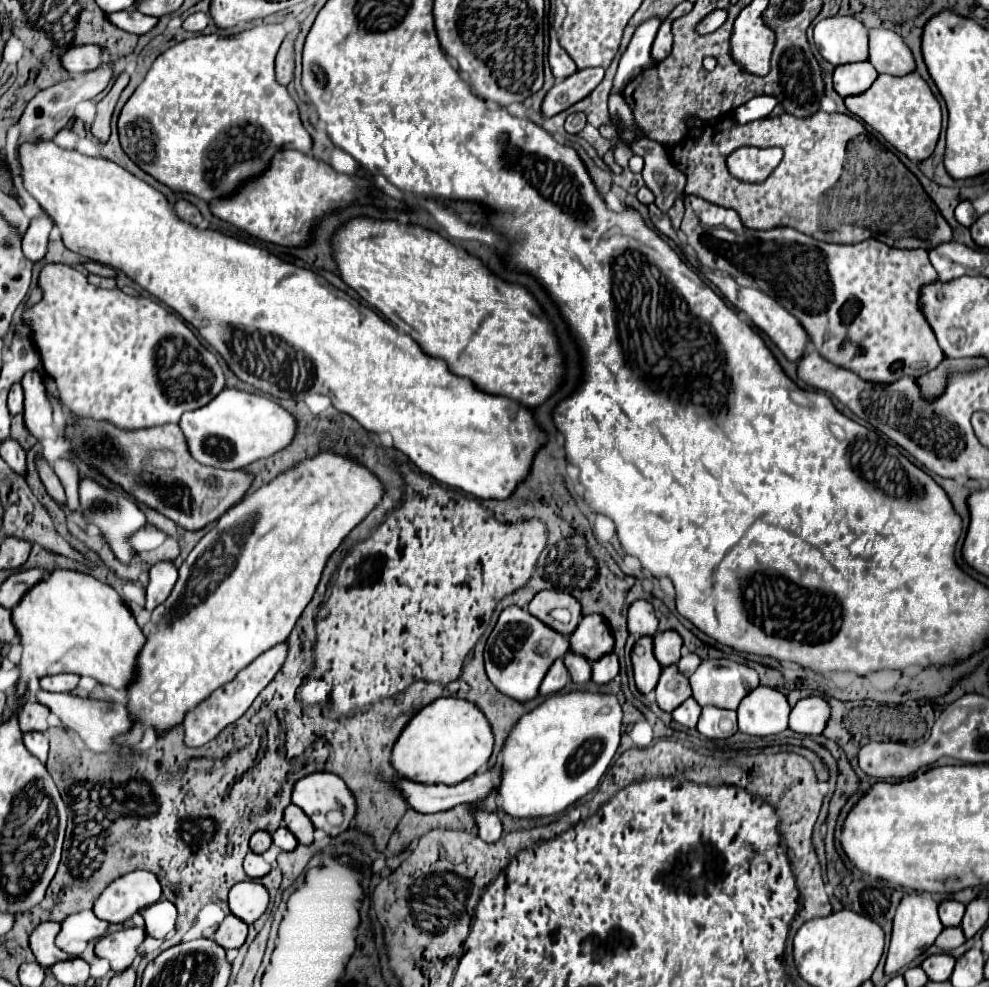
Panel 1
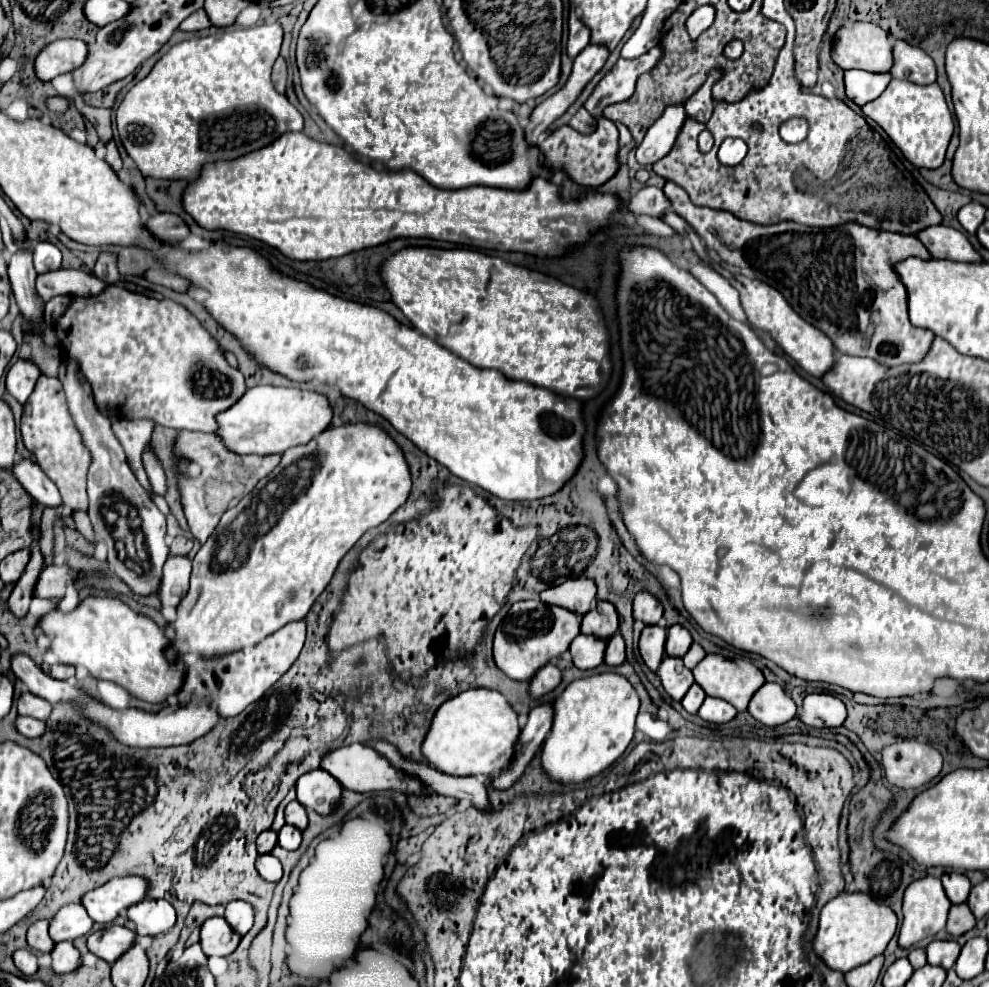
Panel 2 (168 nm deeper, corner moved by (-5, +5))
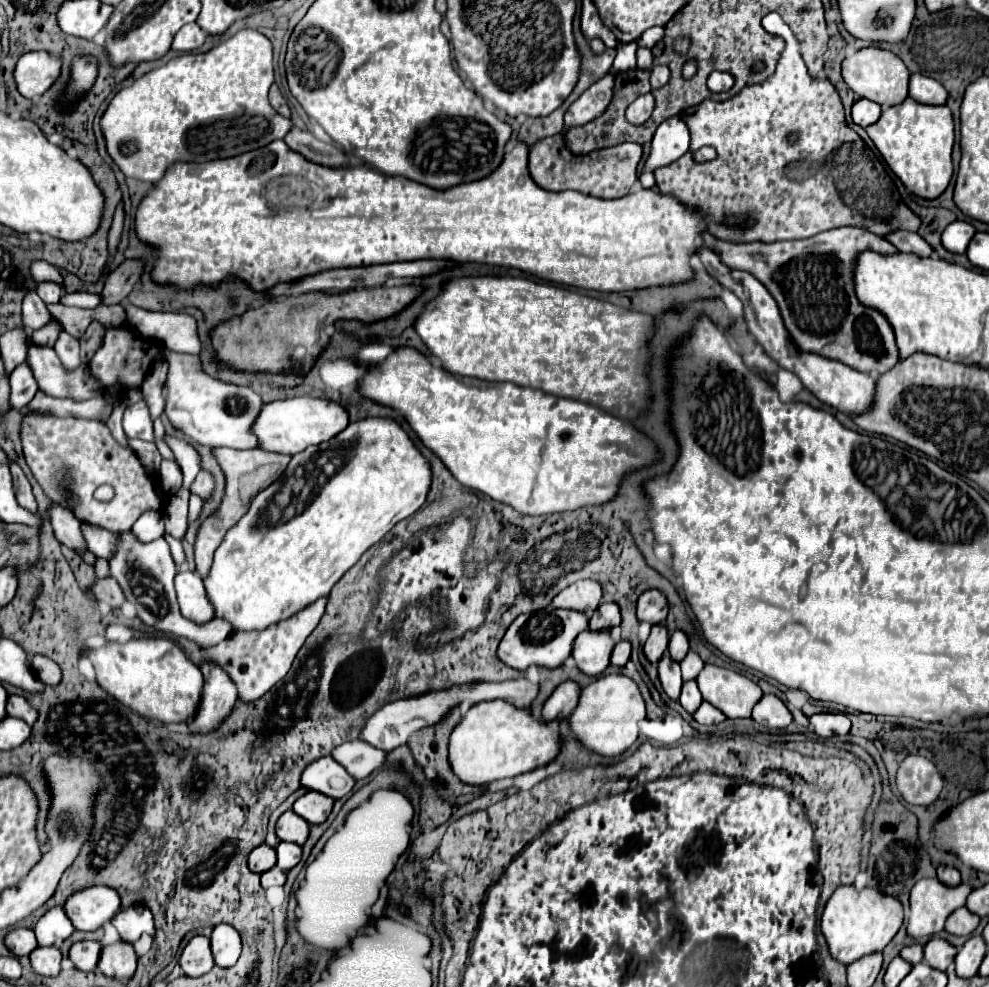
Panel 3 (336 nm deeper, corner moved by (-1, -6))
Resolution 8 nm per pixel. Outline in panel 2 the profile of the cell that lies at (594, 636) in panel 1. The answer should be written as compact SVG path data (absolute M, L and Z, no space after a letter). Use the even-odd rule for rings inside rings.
M596 601L596 605L582 617L582 633L598 639L610 639L618 631L618 613L612 603Z

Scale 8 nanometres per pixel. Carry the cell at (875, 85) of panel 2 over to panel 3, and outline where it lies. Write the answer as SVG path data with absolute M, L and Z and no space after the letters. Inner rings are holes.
M858 100L852 106L852 120L854 120L854 124L858 124L862 128L876 124L880 120L880 116L882 116L882 108L870 100Z

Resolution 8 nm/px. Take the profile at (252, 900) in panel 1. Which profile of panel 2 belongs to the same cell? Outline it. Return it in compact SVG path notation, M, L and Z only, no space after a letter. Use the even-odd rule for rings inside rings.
M236 899L226 905L224 917L226 917L226 921L230 921L230 925L234 929L238 929L238 933L246 935L254 925L254 907L248 901Z

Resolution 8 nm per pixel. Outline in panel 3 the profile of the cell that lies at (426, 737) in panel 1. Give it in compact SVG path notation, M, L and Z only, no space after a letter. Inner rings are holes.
M490 700L472 706L450 736L450 764L456 776L474 786L508 780L550 764L562 748L562 738L548 722L534 718L528 708L516 708L506 700Z

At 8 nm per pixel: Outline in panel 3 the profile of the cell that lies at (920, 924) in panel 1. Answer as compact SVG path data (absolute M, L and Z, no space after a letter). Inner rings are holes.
M936 878L918 880L910 892L908 934L912 938L924 938L944 930L946 918L966 904L970 892L972 886L964 882L950 888Z

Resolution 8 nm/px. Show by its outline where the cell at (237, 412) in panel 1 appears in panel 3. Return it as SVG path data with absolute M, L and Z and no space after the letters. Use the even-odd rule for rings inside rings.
M302 396L302 398L288 398L288 400L278 400L278 402L266 404L254 424L256 426L254 434L260 438L262 450L294 456L294 454L306 450L308 446L322 444L322 442L334 438L348 424L350 424L348 412L338 402Z

